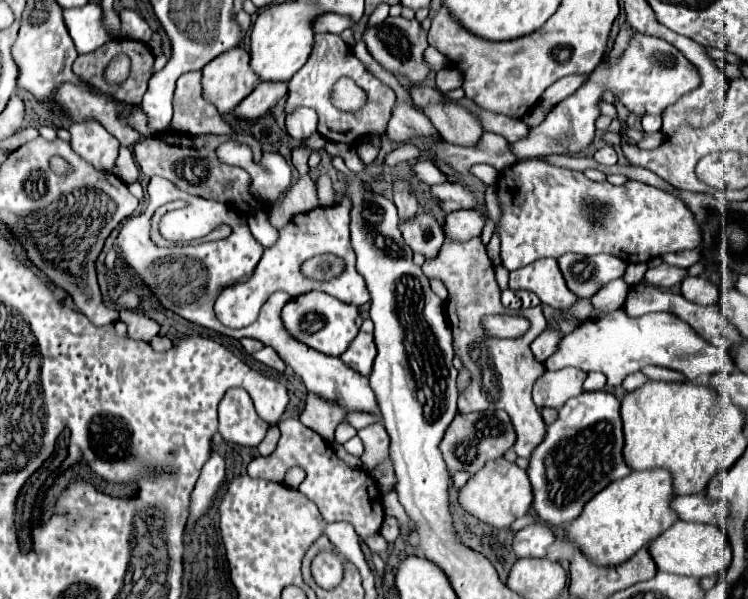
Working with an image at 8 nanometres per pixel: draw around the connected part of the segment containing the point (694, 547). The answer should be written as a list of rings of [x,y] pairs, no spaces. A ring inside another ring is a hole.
[[[682,520],[672,524],[664,534],[660,534],[650,544],[650,554],[658,570],[670,572],[670,574],[694,576],[694,578],[720,574],[730,566],[730,560],[732,560],[728,538],[718,524],[698,524],[698,522],[682,522]]]

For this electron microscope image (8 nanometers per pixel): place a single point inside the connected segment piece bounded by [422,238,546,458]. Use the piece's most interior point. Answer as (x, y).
(503, 371)

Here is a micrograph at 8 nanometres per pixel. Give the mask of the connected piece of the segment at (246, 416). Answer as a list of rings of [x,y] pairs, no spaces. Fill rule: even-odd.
[[[230,388],[220,402],[220,434],[226,442],[246,448],[258,446],[269,425],[258,418],[250,394],[242,388]]]

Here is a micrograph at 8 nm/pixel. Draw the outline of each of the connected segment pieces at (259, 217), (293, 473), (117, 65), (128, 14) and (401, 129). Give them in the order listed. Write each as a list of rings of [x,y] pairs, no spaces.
[[[258,212],[258,214],[248,216],[248,224],[250,224],[252,236],[254,236],[264,248],[274,246],[274,242],[278,240],[278,230],[276,230],[274,226],[270,226],[270,222],[268,222],[268,218],[266,218],[266,212]]]
[[[292,468],[288,474],[286,474],[286,478],[284,478],[284,484],[288,486],[288,488],[298,488],[300,486],[300,482],[304,480],[304,470],[300,470],[300,468]]]
[[[118,56],[118,60],[114,60],[108,68],[106,68],[106,78],[108,82],[122,82],[128,74],[128,68],[130,68],[130,62],[126,56]]]
[[[122,10],[120,18],[122,18],[122,36],[130,36],[132,40],[140,42],[152,40],[152,30],[140,14],[136,14],[134,10]]]
[[[396,100],[386,134],[394,142],[406,142],[414,136],[436,136],[438,132],[418,108]]]

